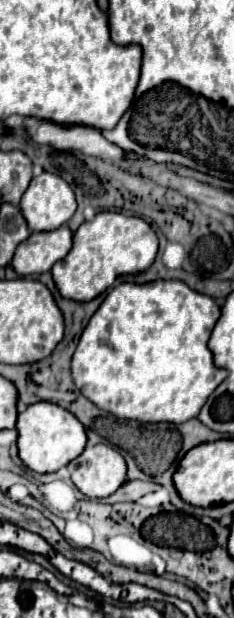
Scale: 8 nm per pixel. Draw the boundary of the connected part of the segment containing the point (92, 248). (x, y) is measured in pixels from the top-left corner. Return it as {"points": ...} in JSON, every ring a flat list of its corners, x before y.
{"points":[[100,212,94,220,84,222,74,234,74,246,68,256,52,268,54,282,64,298,90,302,104,290,114,286,118,276,140,274,148,270,158,252,156,232,138,216,120,212]]}

